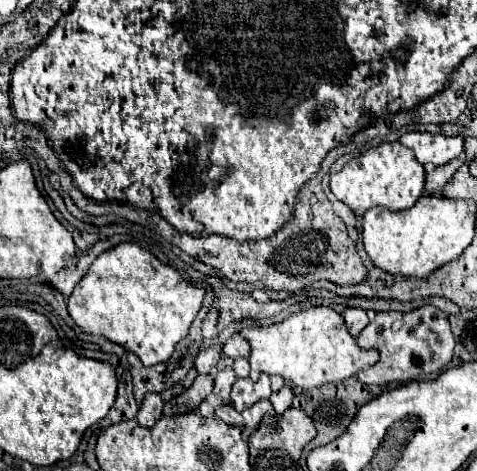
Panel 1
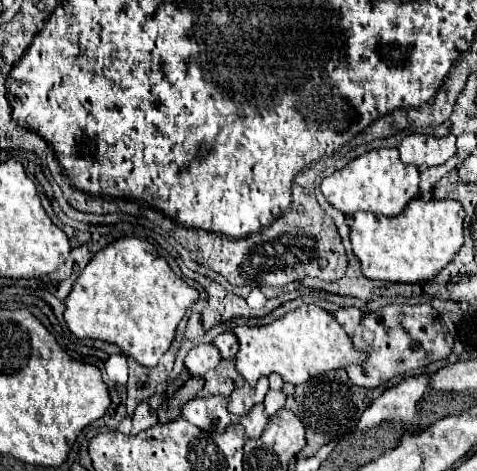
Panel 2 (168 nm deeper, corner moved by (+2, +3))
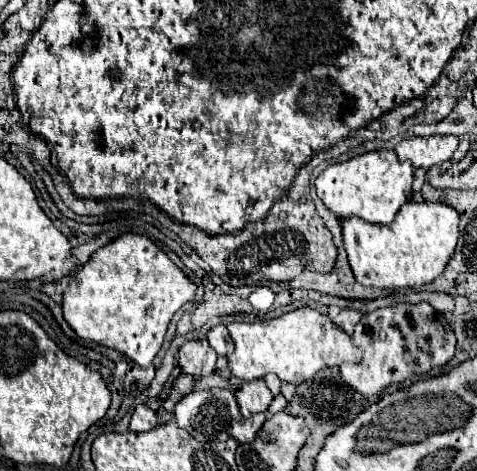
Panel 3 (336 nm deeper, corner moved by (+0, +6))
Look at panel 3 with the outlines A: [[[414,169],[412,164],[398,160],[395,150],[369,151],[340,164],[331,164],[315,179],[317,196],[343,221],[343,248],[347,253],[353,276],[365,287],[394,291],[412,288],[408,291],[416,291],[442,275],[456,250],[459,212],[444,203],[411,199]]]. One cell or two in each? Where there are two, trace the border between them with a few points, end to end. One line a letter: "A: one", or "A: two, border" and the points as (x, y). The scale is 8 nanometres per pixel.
A: two, border (410, 199), (397, 210), (389, 223), (373, 223), (357, 215), (342, 220)

